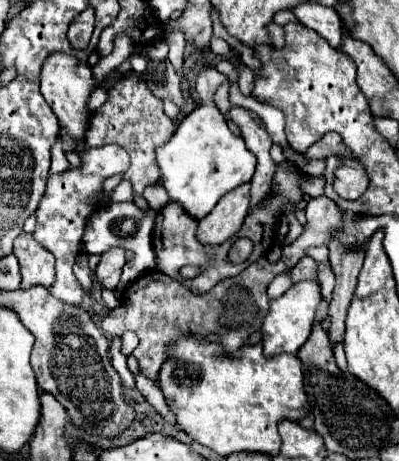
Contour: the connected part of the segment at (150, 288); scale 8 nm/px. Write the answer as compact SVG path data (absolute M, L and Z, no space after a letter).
M260 259L246 267L240 275L220 281L206 295L194 295L176 279L170 279L160 271L150 271L128 285L122 305L104 317L102 329L108 335L122 335L126 329L134 331L140 343L132 355L138 359L140 371L156 381L160 365L166 359L166 345L180 335L198 333L204 339L222 343L228 353L242 347L254 331L260 331L268 313L266 289L282 271L286 271L284 261L270 263L268 259Z

